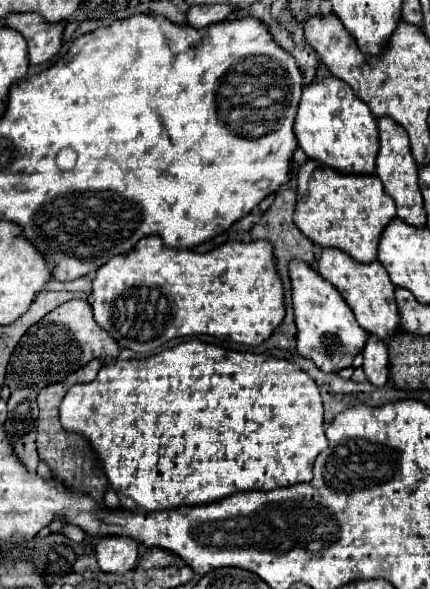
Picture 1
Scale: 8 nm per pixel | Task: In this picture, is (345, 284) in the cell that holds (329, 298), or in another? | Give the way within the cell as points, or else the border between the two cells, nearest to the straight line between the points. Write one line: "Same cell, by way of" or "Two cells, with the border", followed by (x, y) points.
Two cells, with the border (314, 265), (315, 271), (318, 271), (318, 274), (324, 280), (327, 280), (340, 292), (360, 324)

